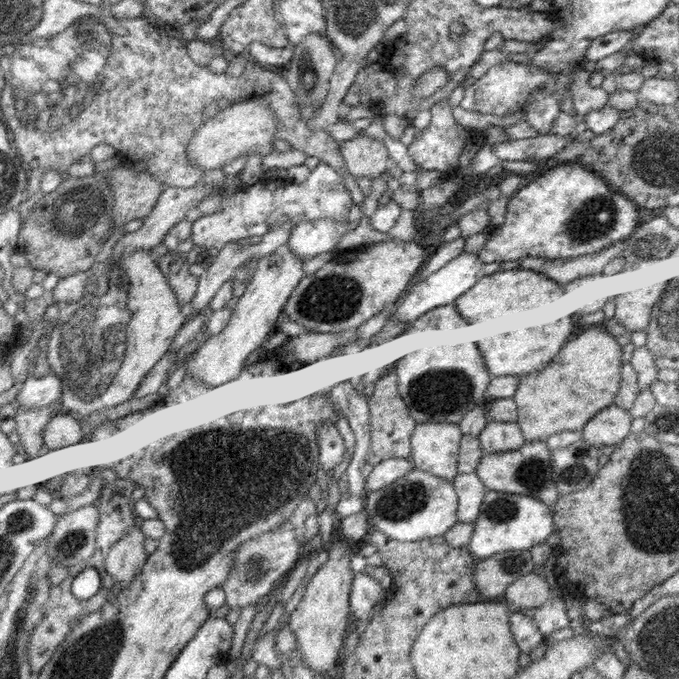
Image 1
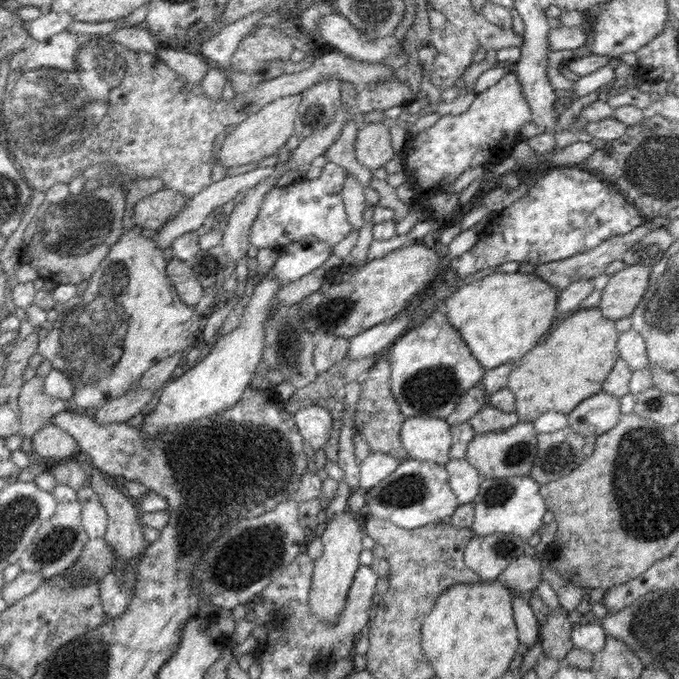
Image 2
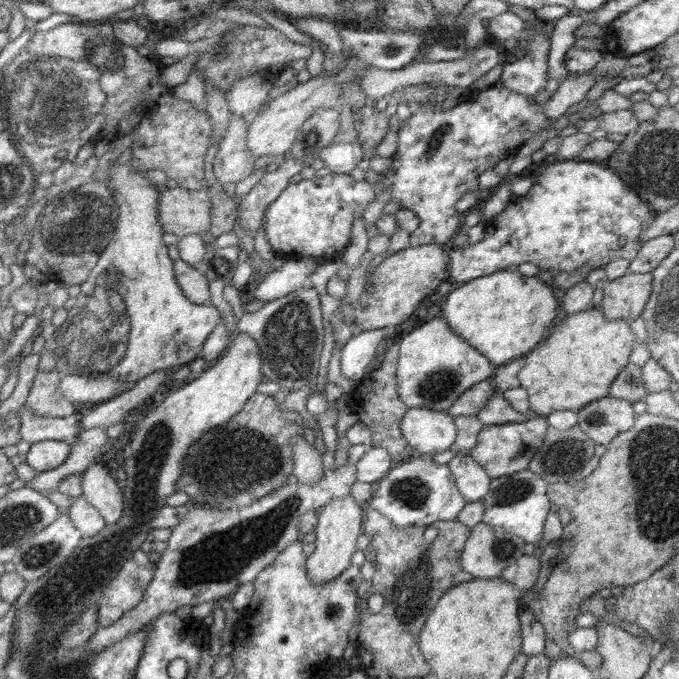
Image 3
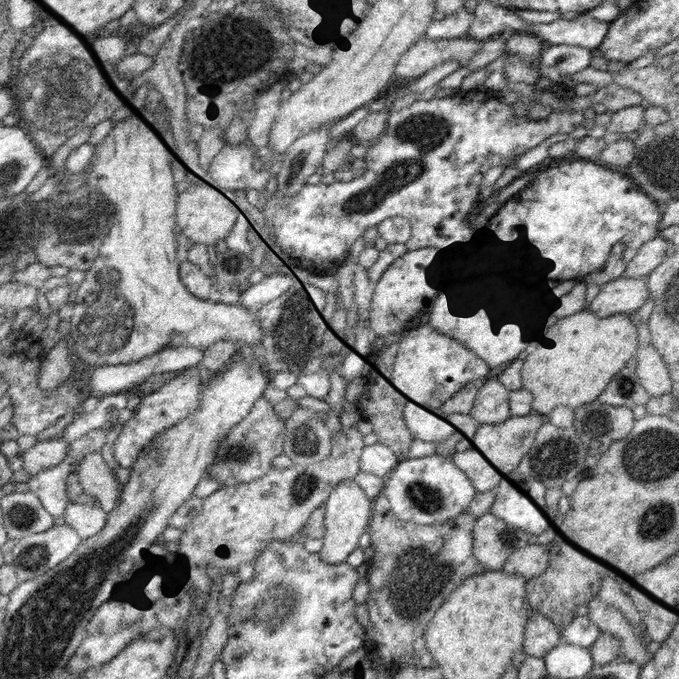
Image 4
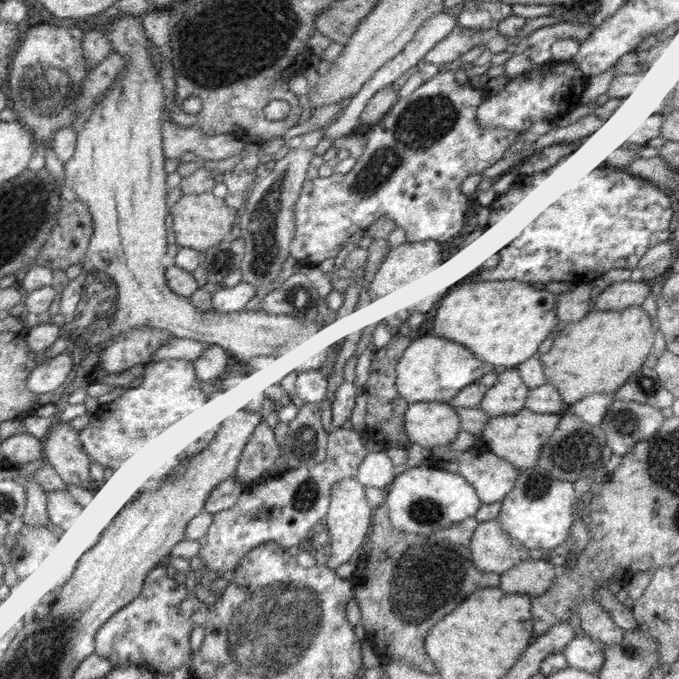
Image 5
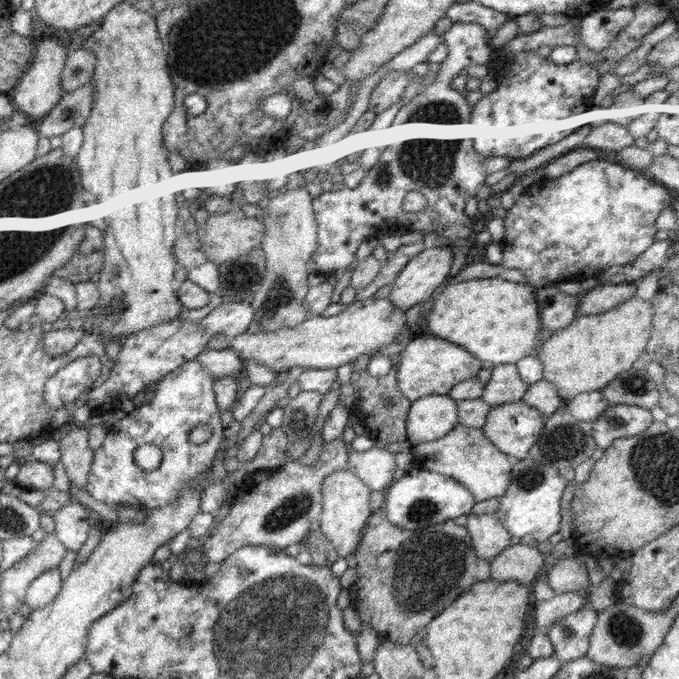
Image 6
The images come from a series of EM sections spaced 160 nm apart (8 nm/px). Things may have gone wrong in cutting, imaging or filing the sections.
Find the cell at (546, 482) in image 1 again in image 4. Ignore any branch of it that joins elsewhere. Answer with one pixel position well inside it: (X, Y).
(498, 448)

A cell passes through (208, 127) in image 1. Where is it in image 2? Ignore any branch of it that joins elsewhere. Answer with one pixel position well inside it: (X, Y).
(260, 137)

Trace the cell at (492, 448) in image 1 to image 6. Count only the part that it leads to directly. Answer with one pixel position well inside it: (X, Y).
(504, 385)

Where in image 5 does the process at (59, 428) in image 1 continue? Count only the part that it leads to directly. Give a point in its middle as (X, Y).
(13, 451)

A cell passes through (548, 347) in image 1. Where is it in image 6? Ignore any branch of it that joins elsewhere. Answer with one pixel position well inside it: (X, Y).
(497, 320)

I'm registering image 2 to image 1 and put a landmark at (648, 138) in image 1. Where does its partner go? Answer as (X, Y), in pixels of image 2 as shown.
(646, 150)

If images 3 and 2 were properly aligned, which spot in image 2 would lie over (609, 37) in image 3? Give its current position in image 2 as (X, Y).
(603, 45)

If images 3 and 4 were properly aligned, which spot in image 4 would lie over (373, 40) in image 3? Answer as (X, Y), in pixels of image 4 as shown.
(369, 45)

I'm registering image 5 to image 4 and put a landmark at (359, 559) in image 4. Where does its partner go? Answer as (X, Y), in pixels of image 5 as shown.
(357, 573)

